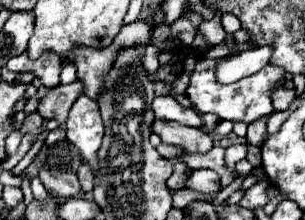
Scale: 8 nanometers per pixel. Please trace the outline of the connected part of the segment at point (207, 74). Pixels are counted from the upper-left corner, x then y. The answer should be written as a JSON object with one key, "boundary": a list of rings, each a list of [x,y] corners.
{"boundary":[[[200,57],[194,65],[194,71],[190,73],[190,83],[186,89],[186,97],[192,101],[192,105],[200,113],[214,113],[220,119],[230,119],[230,121],[244,121],[252,123],[264,115],[270,115],[272,109],[272,91],[284,83],[284,69],[268,63],[264,69],[258,73],[244,77],[232,85],[220,85],[216,81],[216,65],[220,59],[208,59]]]}

